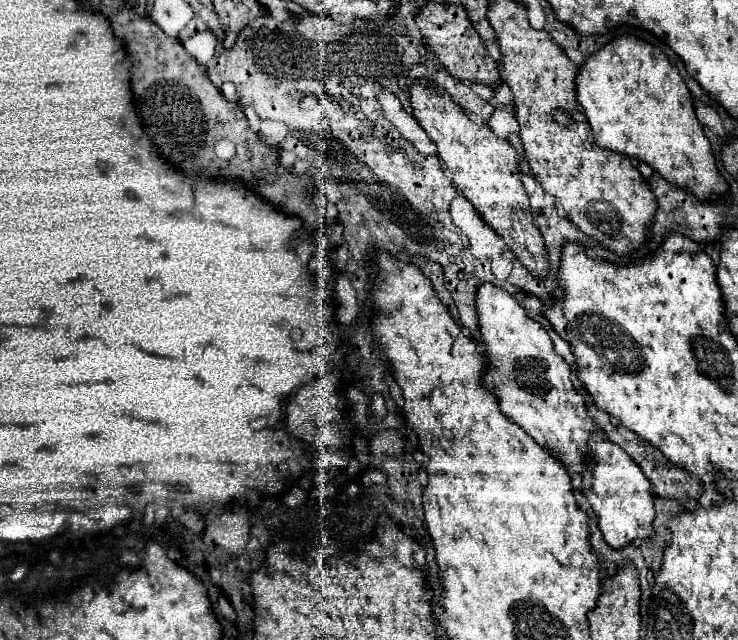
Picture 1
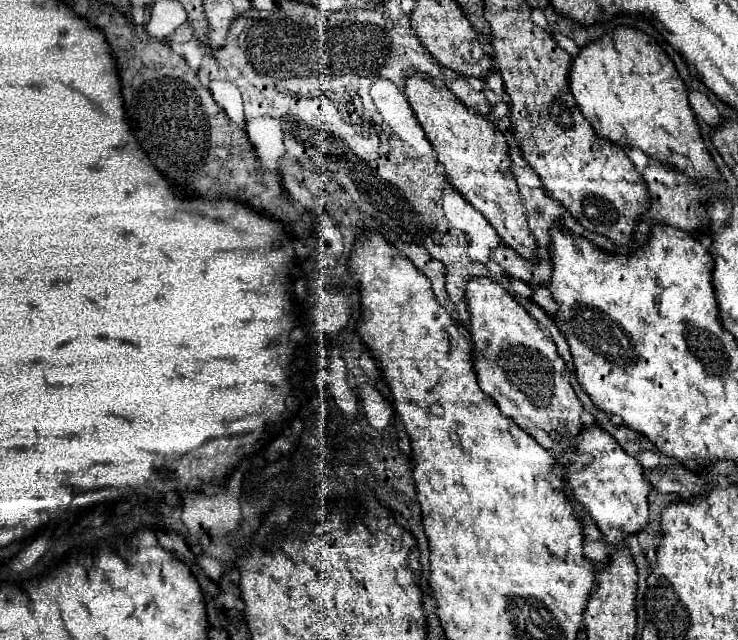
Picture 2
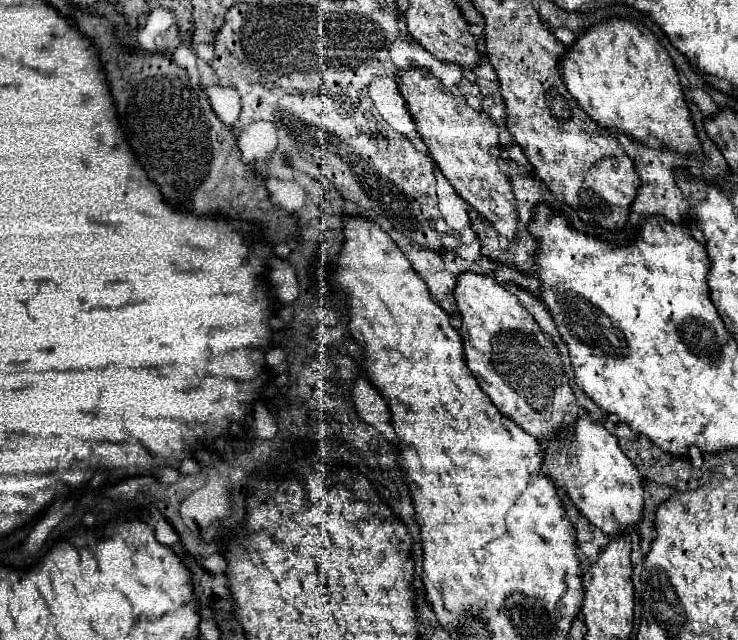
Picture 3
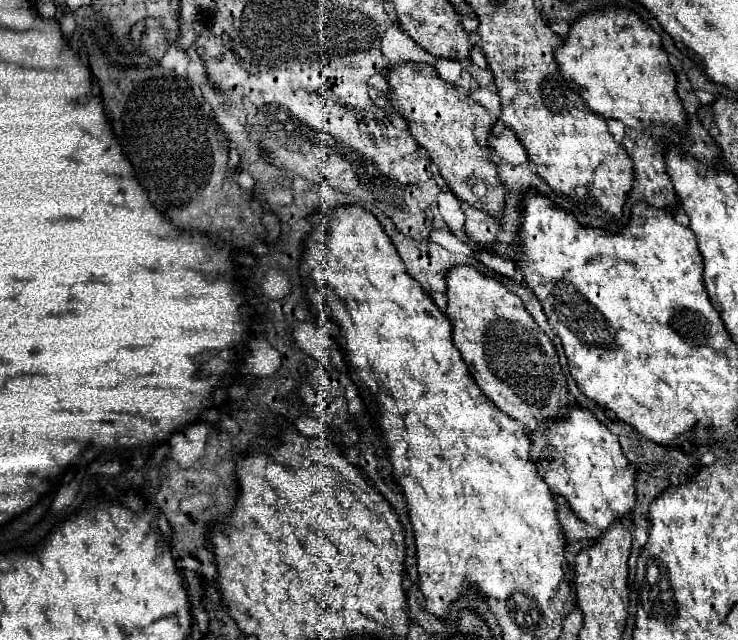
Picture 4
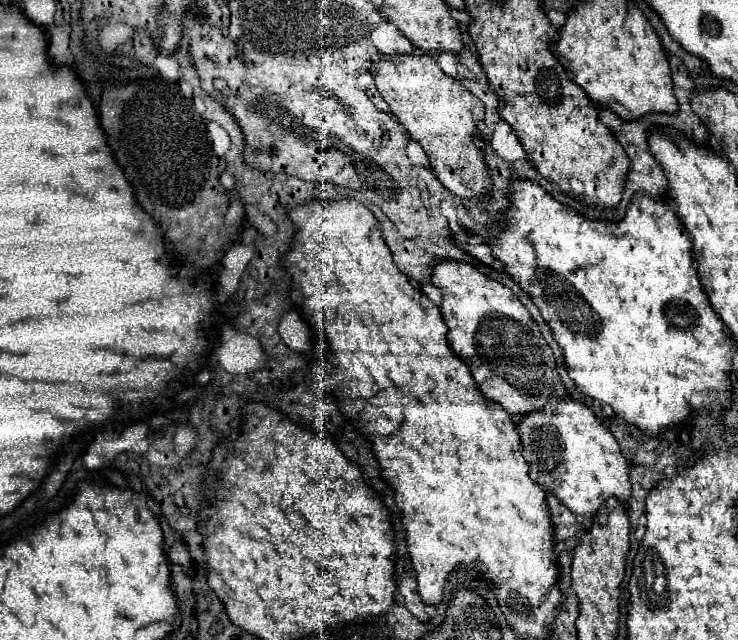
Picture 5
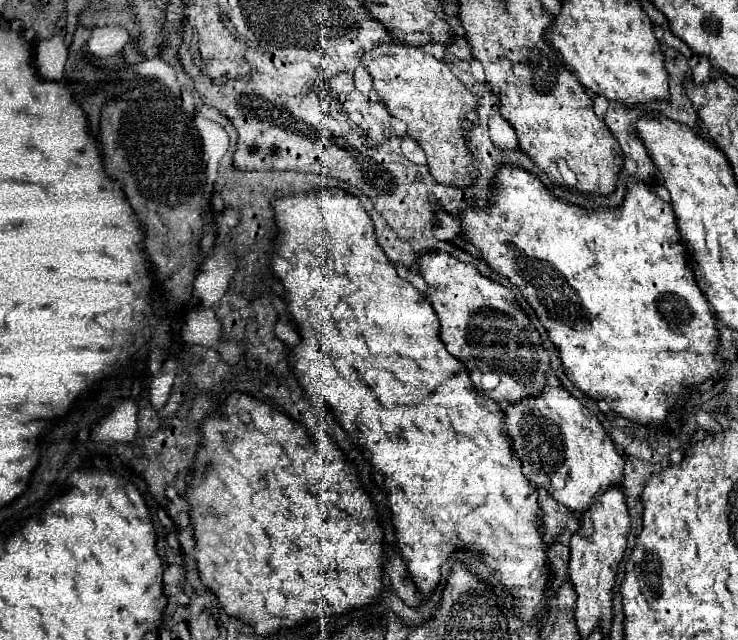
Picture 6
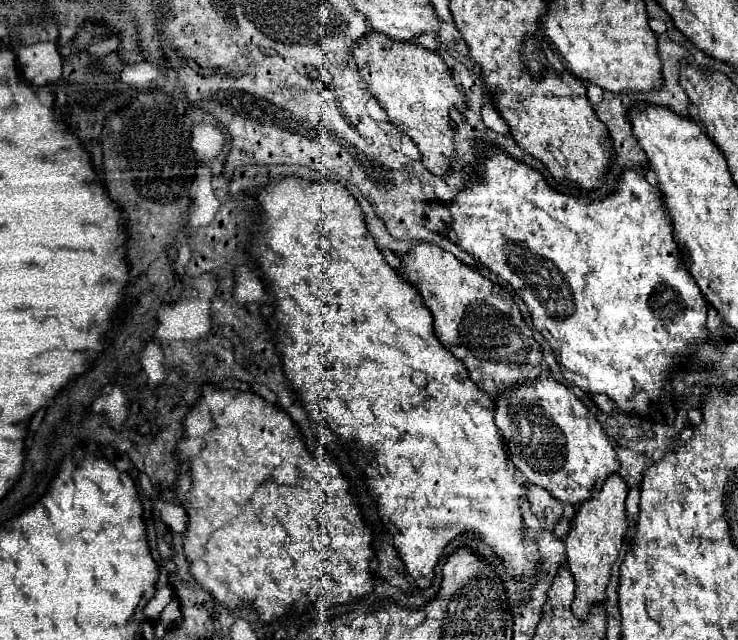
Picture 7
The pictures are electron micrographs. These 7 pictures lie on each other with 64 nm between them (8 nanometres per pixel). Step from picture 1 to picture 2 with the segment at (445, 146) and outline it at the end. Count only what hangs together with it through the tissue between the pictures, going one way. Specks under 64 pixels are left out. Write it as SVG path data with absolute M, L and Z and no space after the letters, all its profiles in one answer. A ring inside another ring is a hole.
M412 74L406 82L404 94L408 96L408 104L424 128L430 144L434 146L446 178L456 192L460 192L492 224L492 228L510 248L514 248L524 260L534 262L538 258L538 244L528 228L526 208L520 200L518 184L512 174L510 146L504 134L484 116L468 110L442 80L426 74Z

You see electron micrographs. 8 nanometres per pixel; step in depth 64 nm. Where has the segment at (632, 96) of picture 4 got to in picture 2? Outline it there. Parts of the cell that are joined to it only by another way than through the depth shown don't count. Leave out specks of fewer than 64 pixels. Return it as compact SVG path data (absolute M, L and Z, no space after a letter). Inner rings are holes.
M616 28L612 34L606 34L600 40L582 48L580 54L572 62L570 90L582 114L592 124L596 136L602 136L602 140L606 138L616 146L638 148L646 156L662 164L684 170L684 174L692 180L704 180L704 178L718 180L720 178L718 168L702 140L696 116L690 108L686 86L680 74L676 72L672 60L648 34L640 30L632 30L632 28Z

